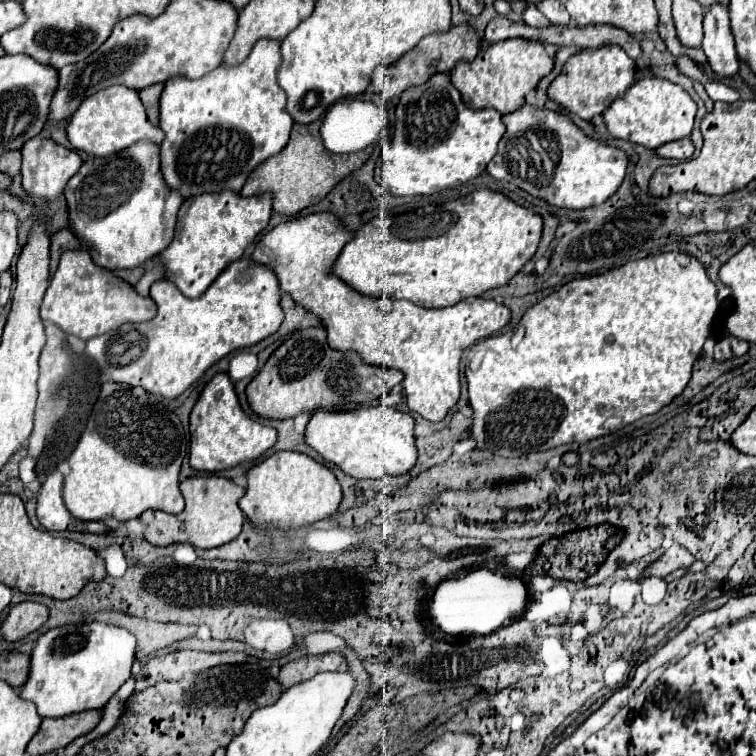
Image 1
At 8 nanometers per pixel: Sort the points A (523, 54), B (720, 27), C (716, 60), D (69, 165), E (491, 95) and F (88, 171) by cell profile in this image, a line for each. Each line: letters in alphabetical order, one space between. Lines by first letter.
A E
B C
D
F

